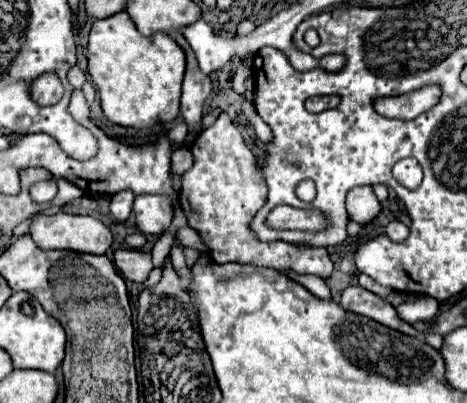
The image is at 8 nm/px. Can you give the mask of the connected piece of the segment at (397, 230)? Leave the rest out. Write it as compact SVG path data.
M392 220L392 222L386 226L386 234L390 236L390 240L402 242L404 238L408 238L408 226L402 224L400 220Z

